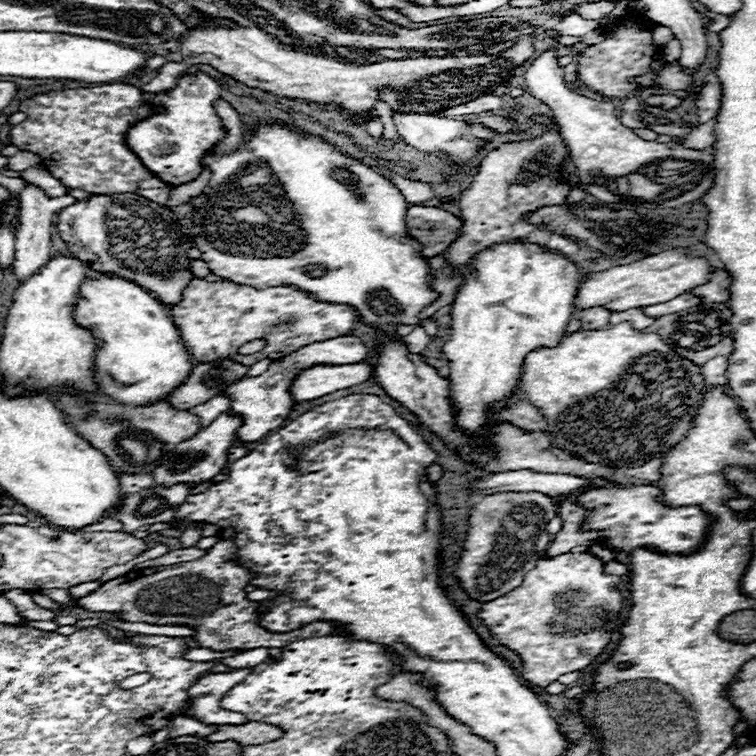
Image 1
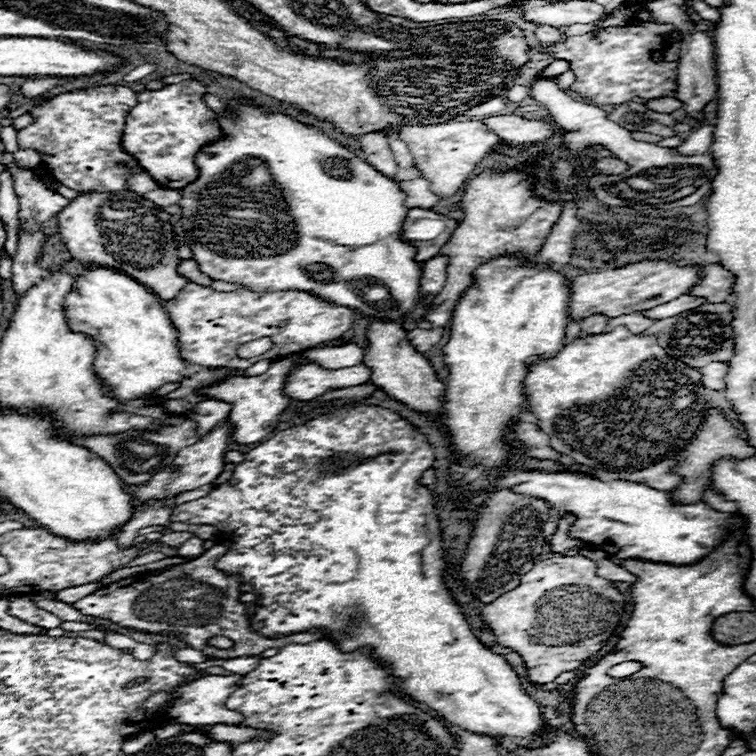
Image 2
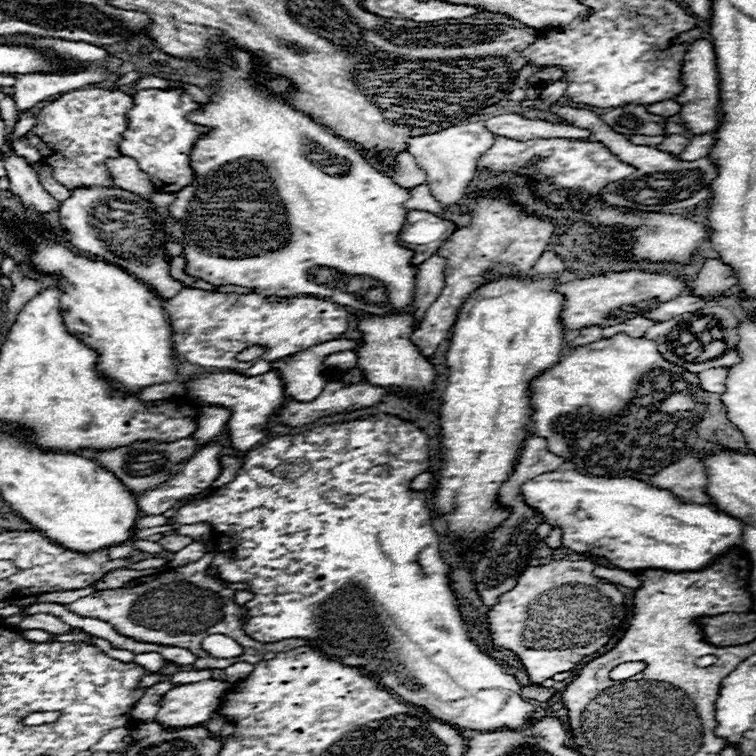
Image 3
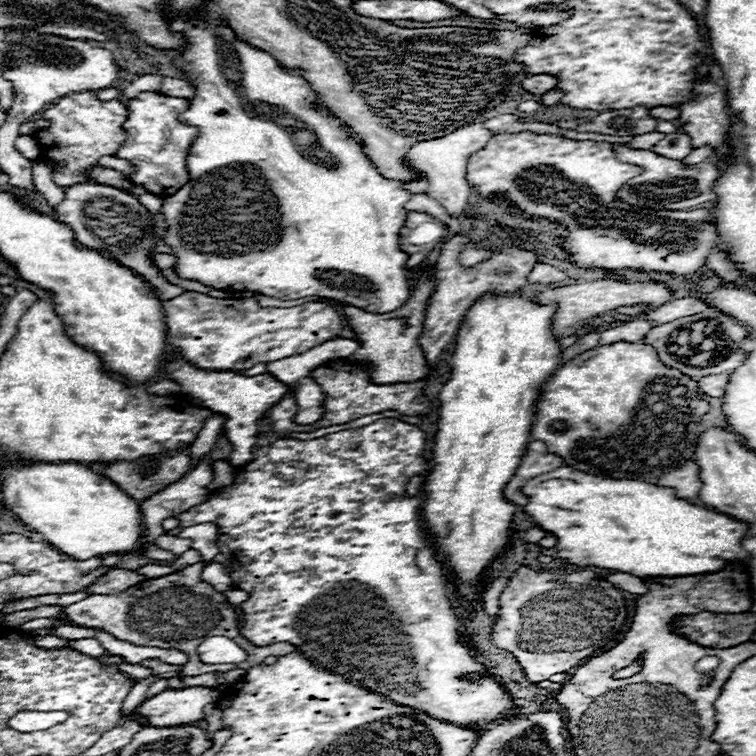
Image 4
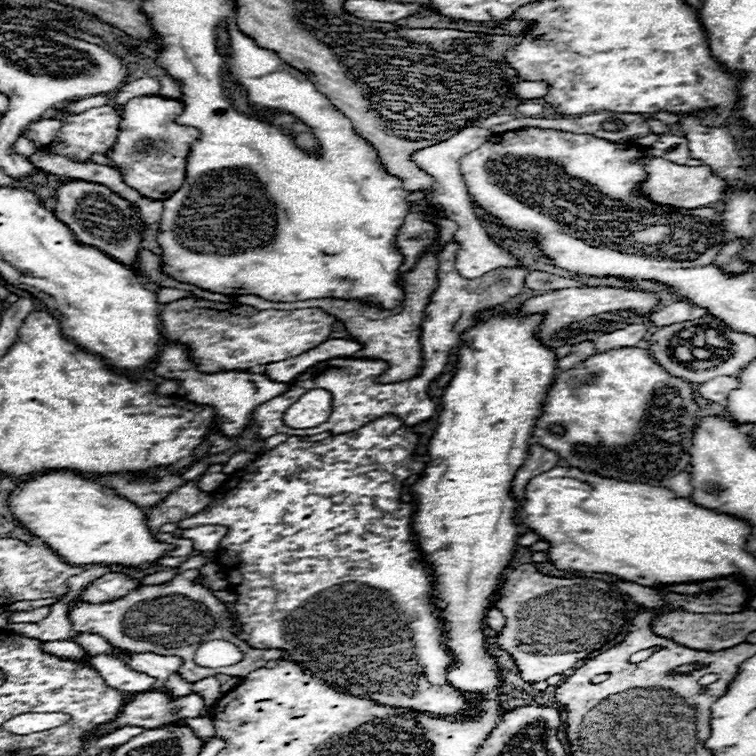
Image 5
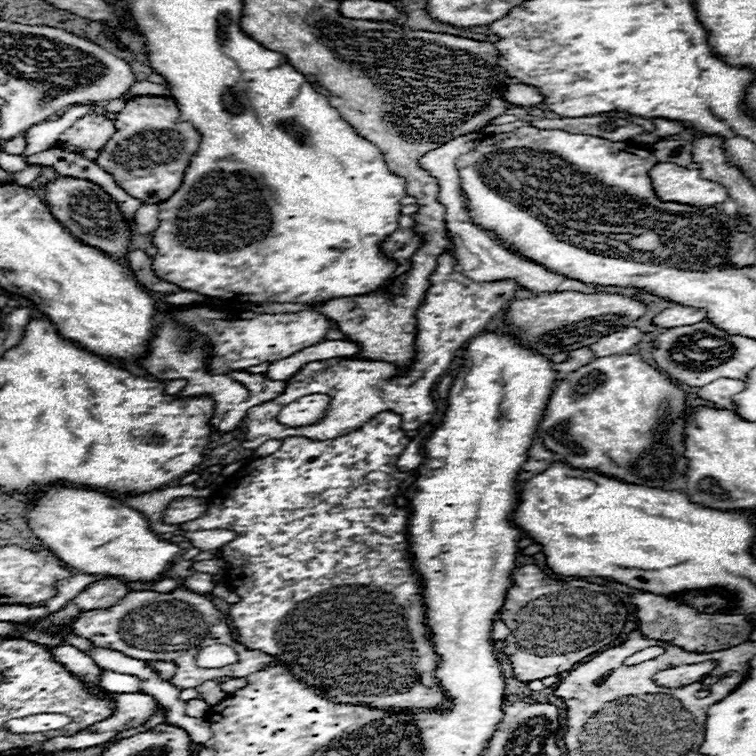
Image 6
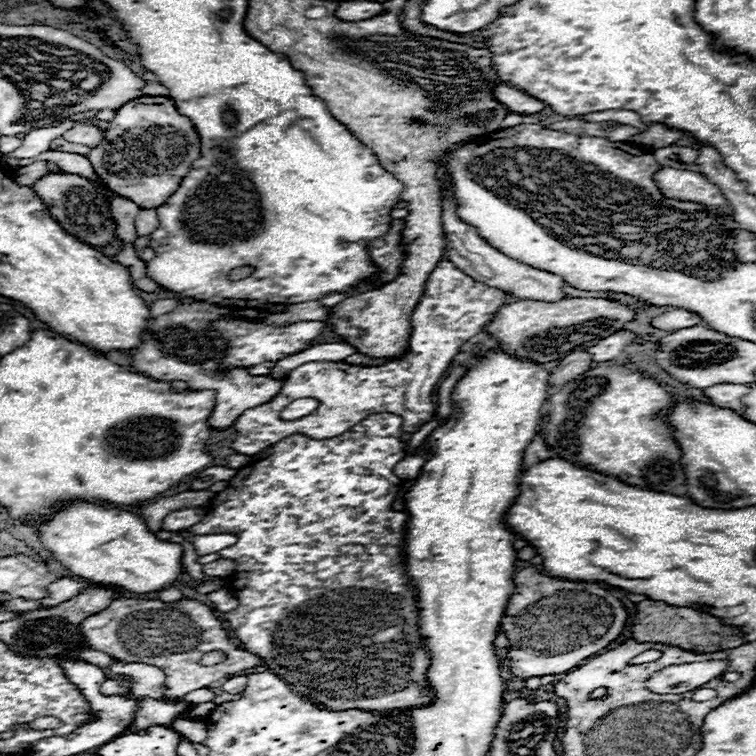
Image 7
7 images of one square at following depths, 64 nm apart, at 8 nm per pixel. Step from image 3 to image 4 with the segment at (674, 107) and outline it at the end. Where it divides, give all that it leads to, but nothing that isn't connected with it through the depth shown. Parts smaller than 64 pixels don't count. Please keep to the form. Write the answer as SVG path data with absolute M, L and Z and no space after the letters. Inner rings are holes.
M666 106L652 108L650 114L652 114L652 118L658 118L658 120L676 120L678 118L678 110L676 108L666 108Z

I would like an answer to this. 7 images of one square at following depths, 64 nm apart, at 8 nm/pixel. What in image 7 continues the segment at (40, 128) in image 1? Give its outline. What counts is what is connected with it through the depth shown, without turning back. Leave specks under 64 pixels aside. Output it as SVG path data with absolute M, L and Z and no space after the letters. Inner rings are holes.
M90 120L88 122L80 122L80 124L76 124L72 130L68 130L62 138L64 140L68 140L68 142L74 142L74 144L84 144L84 146L96 146L100 140L102 140L102 136L104 136L104 132L102 130L98 130Z

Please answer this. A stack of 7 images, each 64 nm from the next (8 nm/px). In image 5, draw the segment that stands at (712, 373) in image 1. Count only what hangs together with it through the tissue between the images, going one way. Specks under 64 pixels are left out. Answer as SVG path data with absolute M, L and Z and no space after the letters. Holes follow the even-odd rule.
M718 376L718 378L710 380L710 382L704 382L704 384L696 386L696 390L698 390L698 394L702 398L706 398L710 402L716 402L720 406L726 406L728 394L732 390L736 390L736 388L740 388L740 382L734 376Z

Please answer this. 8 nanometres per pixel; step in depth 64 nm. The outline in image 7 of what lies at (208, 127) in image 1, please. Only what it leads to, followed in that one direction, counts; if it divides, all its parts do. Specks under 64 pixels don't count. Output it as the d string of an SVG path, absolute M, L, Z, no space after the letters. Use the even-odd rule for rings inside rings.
M142 96L116 112L106 124L104 142L94 146L86 158L110 192L148 210L162 206L176 192L192 162L200 158L200 136L190 118L178 114L170 98Z

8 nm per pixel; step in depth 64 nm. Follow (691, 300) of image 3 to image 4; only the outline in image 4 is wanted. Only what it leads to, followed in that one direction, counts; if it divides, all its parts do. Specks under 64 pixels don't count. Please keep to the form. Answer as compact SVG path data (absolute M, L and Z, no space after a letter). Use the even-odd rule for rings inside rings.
M680 298L680 300L674 300L674 302L668 302L652 312L646 314L646 318L654 324L666 324L666 322L674 322L678 318L684 318L684 316L694 316L694 314L702 314L708 306L704 302L700 302L698 298Z

